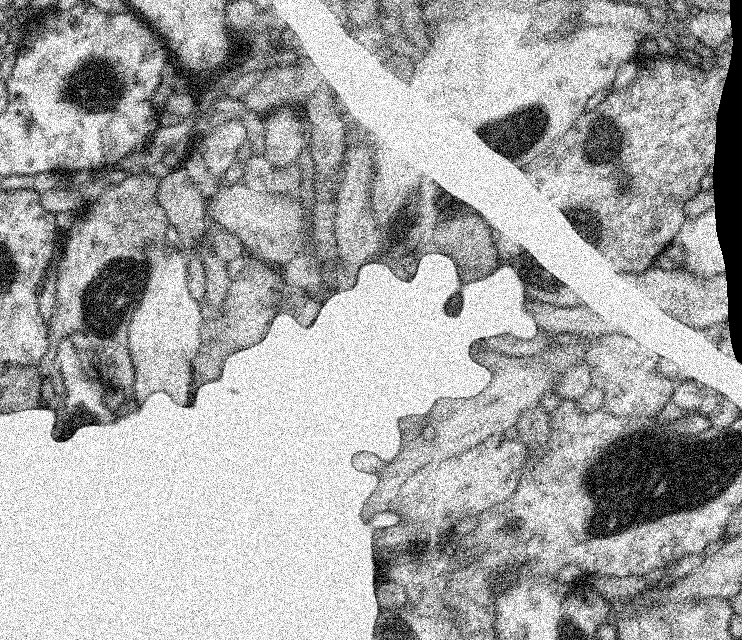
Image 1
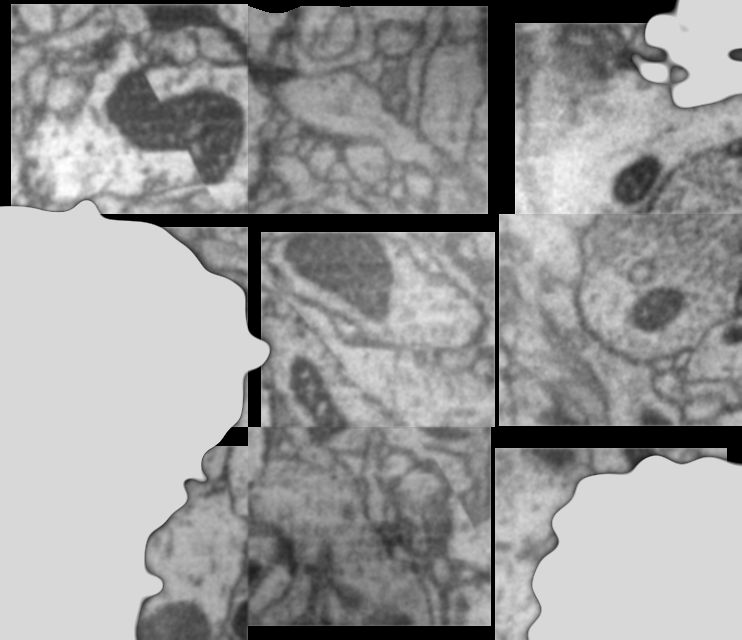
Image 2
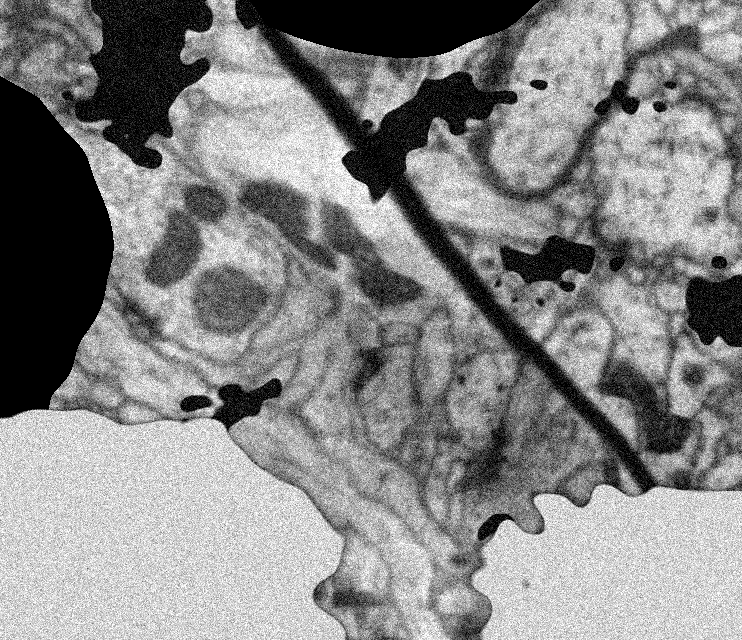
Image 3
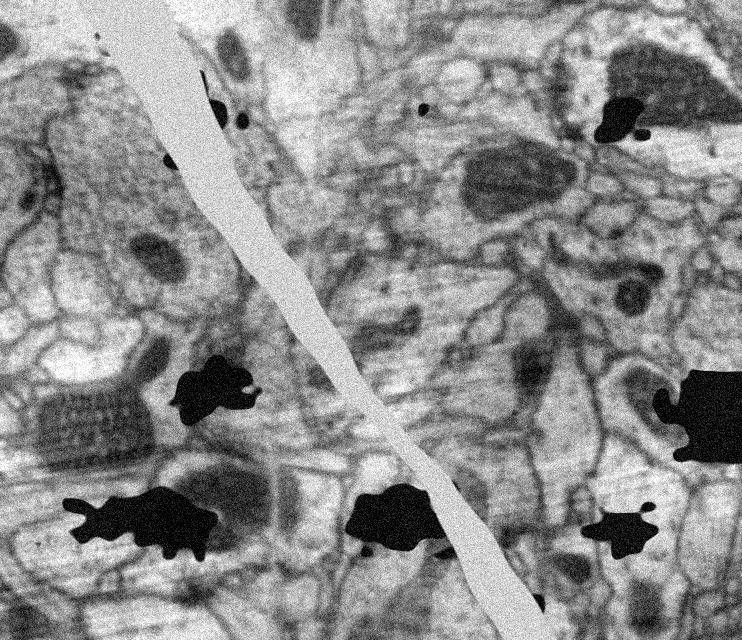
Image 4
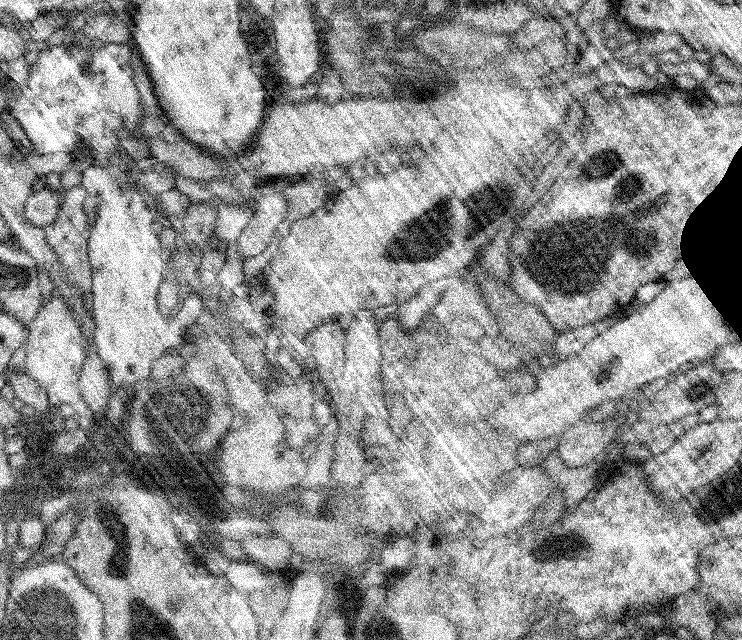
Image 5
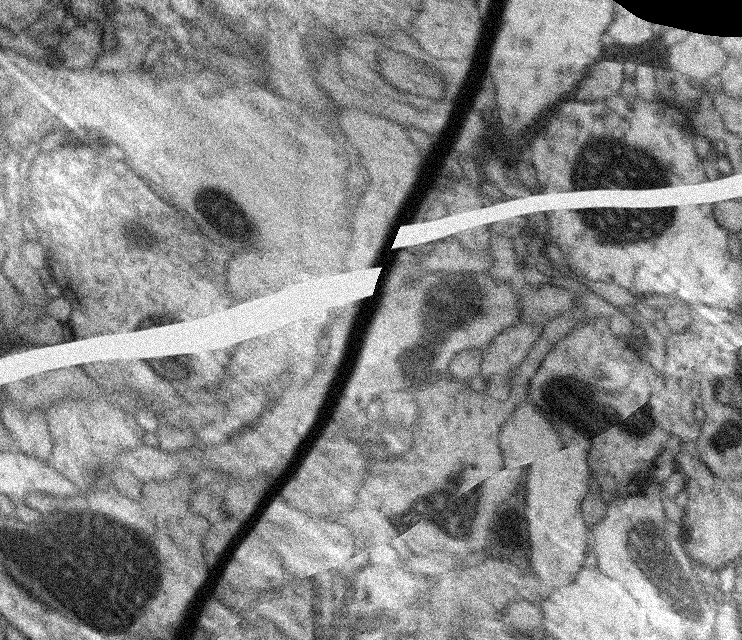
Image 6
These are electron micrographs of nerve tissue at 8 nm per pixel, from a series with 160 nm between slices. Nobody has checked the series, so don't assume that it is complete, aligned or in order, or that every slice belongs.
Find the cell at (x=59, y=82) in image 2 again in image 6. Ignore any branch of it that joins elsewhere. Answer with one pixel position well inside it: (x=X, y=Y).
(x=732, y=214)

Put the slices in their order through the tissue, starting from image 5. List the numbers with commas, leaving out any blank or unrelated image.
5, 3, 1, 6, 2, 4

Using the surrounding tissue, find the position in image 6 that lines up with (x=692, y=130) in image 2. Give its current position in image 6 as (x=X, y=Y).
(x=152, y=131)

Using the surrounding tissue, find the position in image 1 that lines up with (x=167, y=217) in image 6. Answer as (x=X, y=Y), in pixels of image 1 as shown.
(x=584, y=128)

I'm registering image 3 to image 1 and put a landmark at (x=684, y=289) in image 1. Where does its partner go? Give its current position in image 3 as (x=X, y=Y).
(x=108, y=366)

